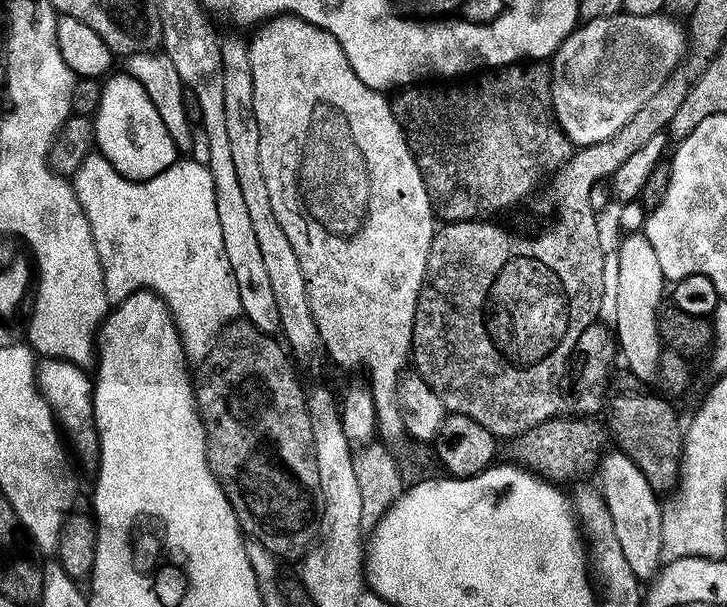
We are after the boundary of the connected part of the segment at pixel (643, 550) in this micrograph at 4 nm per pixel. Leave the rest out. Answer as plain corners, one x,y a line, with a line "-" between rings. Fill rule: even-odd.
609,451
598,465
598,487
610,510
610,518
614,522
614,536
618,538
618,546
622,546
622,554
637,578
641,582
648,582
662,567
662,504
650,482
646,482
646,474
638,470
636,463
626,453
612,451

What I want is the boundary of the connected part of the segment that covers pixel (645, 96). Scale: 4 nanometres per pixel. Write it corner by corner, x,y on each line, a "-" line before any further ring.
619,12
610,18
594,18
593,20
585,20
581,23
569,36
564,39
562,46
558,46
556,53
550,57
550,67
552,69
552,112
556,116
556,121
560,123
560,129
563,130
573,145
583,146
593,144
594,142
602,142
602,138
610,138
610,134
614,134
614,130
622,130
622,126
626,126
626,122
630,122
630,118
634,118
634,114
646,103
649,98
654,98
654,94
658,94
658,90
666,82
666,78
670,78
670,74
680,65
680,59
684,57
688,51
688,33
683,23
679,24
677,17
672,14
658,12
656,14
630,14
629,12

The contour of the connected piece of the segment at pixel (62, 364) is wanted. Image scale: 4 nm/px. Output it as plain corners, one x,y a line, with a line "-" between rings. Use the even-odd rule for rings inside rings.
45,357
37,365
37,384
40,393
52,408
57,425
65,434
73,453
86,464
90,472
95,471
100,458
100,436
96,428
91,377
81,365
68,360

